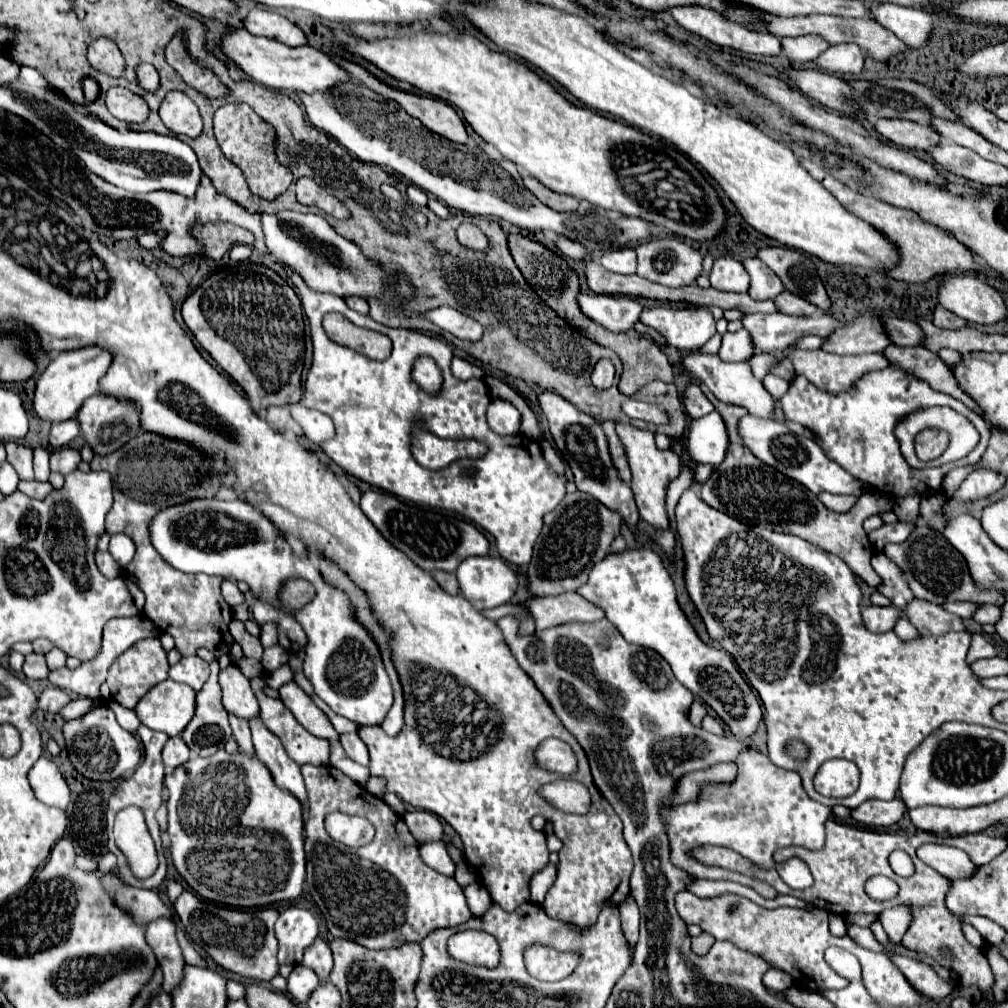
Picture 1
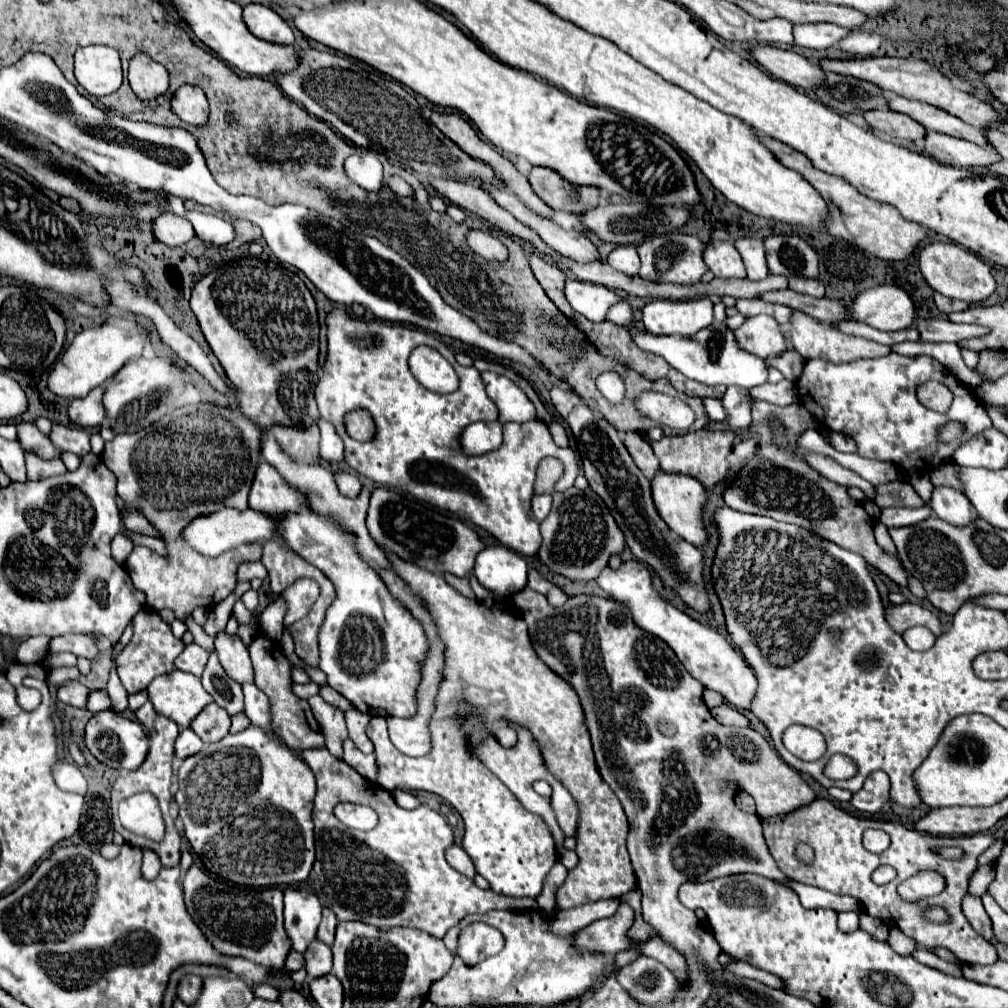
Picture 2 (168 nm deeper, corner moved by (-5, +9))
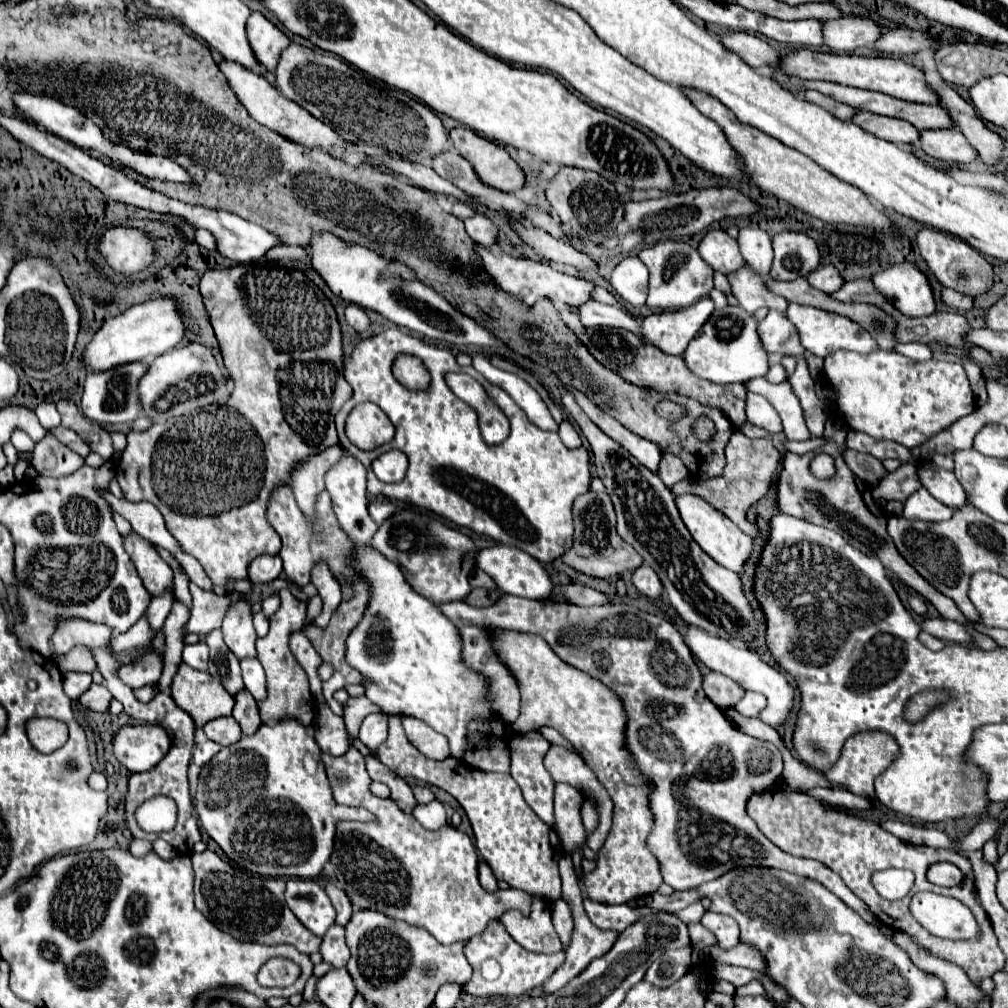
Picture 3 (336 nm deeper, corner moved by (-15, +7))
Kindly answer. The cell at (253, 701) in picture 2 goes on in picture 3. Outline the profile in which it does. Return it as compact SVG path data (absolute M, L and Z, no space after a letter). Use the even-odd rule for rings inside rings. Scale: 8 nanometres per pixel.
M257 659L251 661L241 661L241 671L243 671L243 681L245 689L257 699L263 701L267 699L267 685L265 685L265 671Z

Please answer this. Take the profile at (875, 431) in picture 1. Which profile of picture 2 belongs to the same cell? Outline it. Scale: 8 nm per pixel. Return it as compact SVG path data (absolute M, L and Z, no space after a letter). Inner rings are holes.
M889 353L885 357L857 359L851 363L829 363L825 359L811 359L805 363L803 375L797 379L797 395L805 409L809 409L817 421L821 421L831 431L855 439L859 449L863 445L863 457L881 461L889 461L891 457L891 461L897 461L901 469L937 467L953 457L953 451L959 447L961 441L967 441L971 439L971 435L979 435L983 429L991 427L991 419L985 413L985 407L977 401L973 391L957 381L945 365L927 355L903 357L897 353ZM933 379L945 383L955 395L953 405L945 415L931 411L917 401L917 385ZM949 419L959 421L965 431L955 441L941 443L939 427L945 425Z

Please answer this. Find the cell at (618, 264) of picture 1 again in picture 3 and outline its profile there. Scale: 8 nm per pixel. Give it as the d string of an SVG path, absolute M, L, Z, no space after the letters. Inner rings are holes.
M633 255L625 257L613 269L609 281L621 299L635 307L643 307L647 299L647 279L649 279L647 265L637 255Z

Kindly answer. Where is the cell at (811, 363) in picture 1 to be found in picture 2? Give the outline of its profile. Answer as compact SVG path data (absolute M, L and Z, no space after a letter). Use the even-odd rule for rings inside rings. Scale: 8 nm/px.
M801 311L791 313L791 341L793 341L795 351L799 355L803 355L805 359L829 359L833 363L849 363L855 359L881 357L881 355L891 353L889 347L885 347L885 345L879 345L869 339L861 339L855 335L845 335L843 331L837 331L835 327L829 327L827 323L821 323Z

